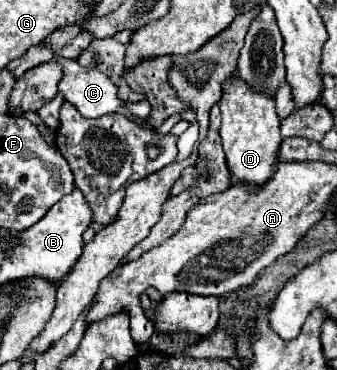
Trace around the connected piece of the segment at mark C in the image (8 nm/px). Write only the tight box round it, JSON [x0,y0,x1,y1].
[58,60,124,118]

